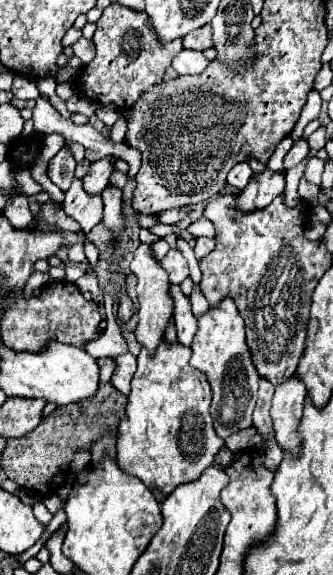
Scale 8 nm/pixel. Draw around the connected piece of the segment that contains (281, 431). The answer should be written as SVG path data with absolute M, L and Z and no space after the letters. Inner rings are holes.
M290 376L284 382L276 384L270 416L274 420L276 440L282 446L282 450L296 452L300 448L300 438L296 438L296 426L302 418L304 396L306 386L296 376Z

